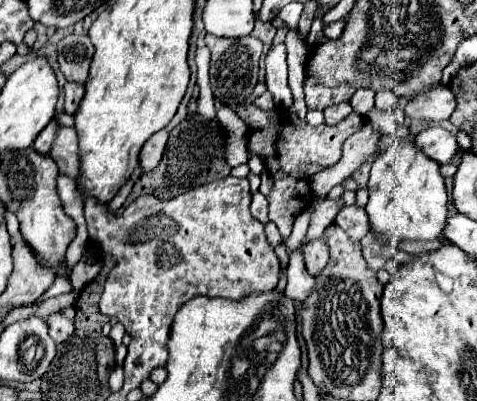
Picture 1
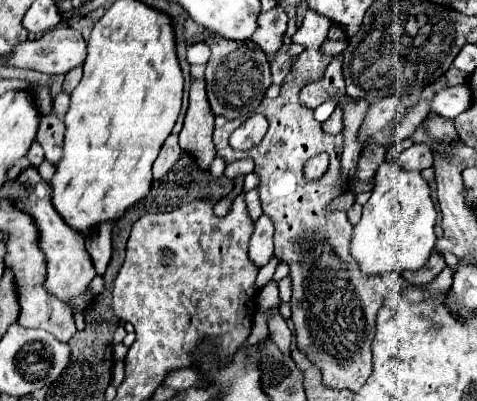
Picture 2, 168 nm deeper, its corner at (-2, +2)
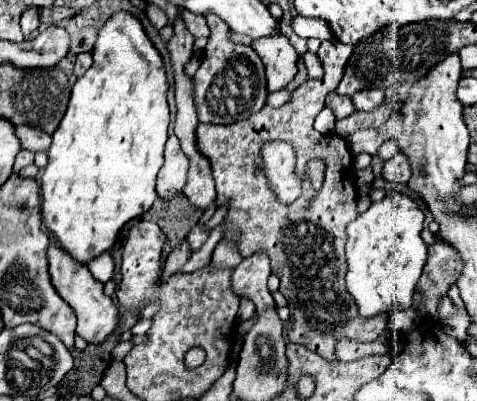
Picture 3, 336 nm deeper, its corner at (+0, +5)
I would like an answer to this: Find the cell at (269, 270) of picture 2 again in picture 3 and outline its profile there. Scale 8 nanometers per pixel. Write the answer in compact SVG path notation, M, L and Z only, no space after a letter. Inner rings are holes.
M240 297L240 311L238 311L238 321L242 323L242 321L250 319L254 313L256 313L256 307L254 307L254 303L252 303L248 297Z

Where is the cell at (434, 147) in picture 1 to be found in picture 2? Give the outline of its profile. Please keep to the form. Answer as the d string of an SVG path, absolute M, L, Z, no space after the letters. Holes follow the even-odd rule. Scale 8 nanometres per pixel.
M412 144L408 150L402 150L398 164L404 170L424 170L432 166L432 150L428 144Z

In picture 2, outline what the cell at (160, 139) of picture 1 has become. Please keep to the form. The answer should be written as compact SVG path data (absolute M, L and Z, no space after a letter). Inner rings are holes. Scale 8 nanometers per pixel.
M170 134L168 140L164 142L164 146L162 146L156 162L154 162L154 180L160 180L166 172L170 172L174 168L176 160L180 158L180 152L182 150L178 146L178 136Z

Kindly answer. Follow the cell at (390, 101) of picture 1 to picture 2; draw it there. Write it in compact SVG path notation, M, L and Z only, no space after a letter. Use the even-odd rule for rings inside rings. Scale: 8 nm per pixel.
M386 96L386 98L370 104L366 118L360 126L360 136L358 136L360 142L364 142L368 136L372 136L380 128L384 128L396 116L396 108L398 108L398 96Z

